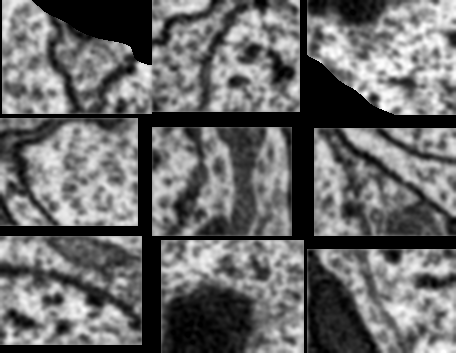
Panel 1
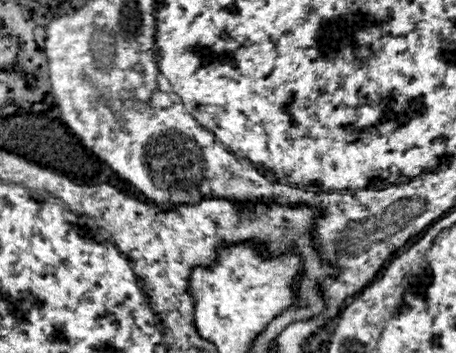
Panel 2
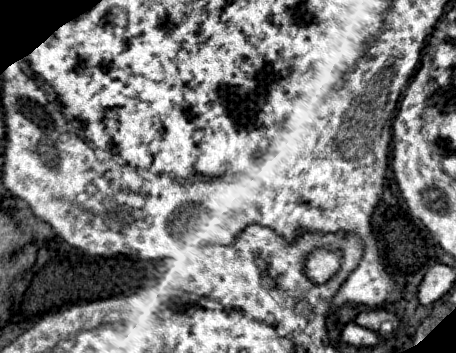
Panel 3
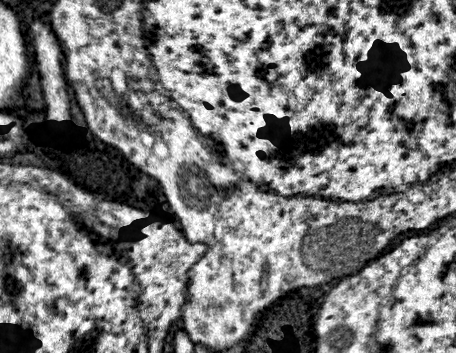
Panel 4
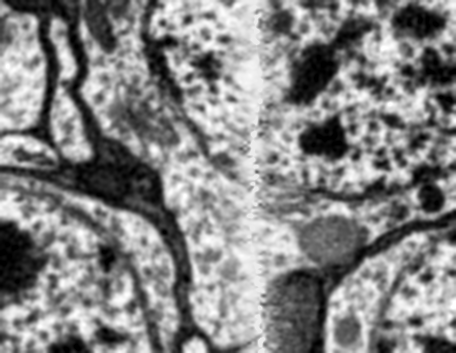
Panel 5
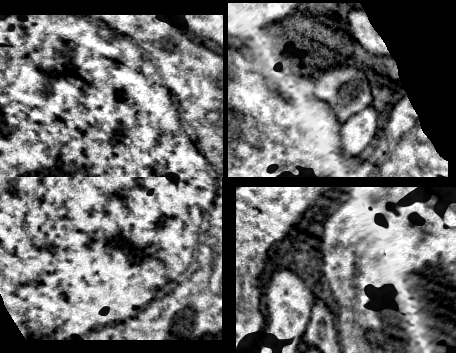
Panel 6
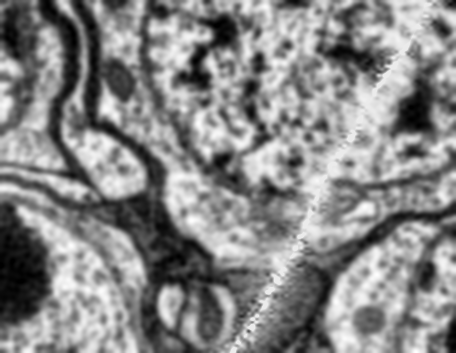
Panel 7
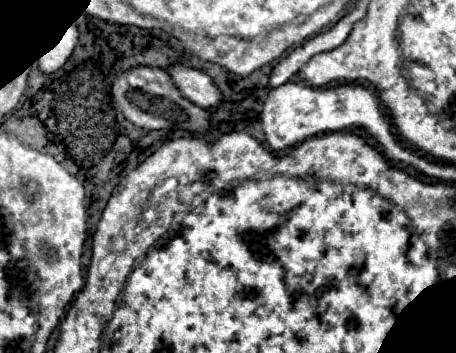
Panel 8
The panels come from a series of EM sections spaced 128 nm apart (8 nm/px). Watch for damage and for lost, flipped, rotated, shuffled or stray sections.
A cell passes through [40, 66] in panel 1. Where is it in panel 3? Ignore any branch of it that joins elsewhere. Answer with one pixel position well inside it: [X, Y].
[320, 264]

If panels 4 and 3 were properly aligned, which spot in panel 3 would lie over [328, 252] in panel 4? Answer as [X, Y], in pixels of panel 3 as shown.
[355, 142]

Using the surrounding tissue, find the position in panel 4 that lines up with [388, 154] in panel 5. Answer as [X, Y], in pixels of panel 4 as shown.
[393, 158]

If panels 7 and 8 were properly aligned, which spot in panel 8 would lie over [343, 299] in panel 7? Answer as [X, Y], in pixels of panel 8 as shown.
[58, 180]

